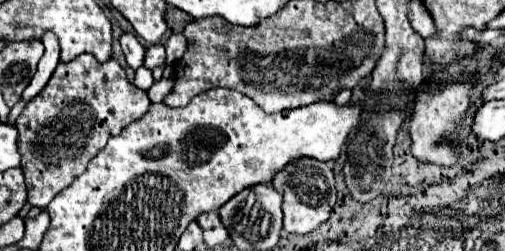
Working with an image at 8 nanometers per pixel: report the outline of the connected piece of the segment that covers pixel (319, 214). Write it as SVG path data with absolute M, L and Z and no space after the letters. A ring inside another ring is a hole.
M301 157L299 163L291 163L287 165L283 171L277 171L271 187L275 187L275 191L283 197L283 229L289 233L309 233L313 231L317 225L321 225L323 221L327 221L331 207L335 205L335 177L333 171L329 167L327 161L315 161L315 159L305 159ZM305 179L319 179L319 187L315 191L311 191L313 187L309 187L305 183Z

